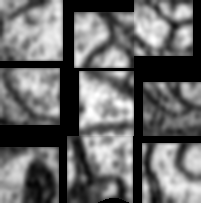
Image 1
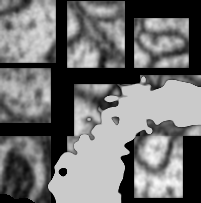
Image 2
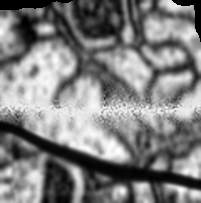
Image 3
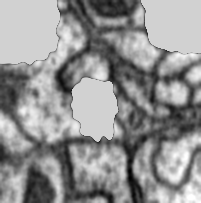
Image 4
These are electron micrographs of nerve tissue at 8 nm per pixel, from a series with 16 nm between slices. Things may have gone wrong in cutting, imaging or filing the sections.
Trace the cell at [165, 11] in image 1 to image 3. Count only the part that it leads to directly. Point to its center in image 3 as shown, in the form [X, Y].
[163, 59]

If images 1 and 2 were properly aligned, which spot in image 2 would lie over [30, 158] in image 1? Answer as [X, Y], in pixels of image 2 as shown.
[8, 147]

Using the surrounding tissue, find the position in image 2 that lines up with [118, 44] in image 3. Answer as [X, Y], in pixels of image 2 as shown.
[120, 15]

